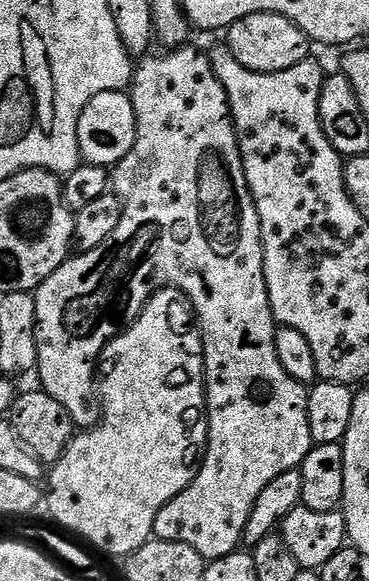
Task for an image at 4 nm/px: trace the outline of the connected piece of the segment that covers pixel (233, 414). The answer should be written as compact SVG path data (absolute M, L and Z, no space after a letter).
M182 47L172 51L162 52L162 57L149 55L144 58L133 70L133 83L131 86L131 96L135 107L135 119L137 120L137 134L135 135L135 147L127 151L127 155L111 173L111 189L117 194L118 199L123 203L123 219L119 219L119 227L115 227L115 232L111 239L103 239L95 251L77 253L70 256L68 261L64 261L45 282L35 290L37 302L35 311L37 312L37 367L35 377L41 380L40 388L51 399L56 399L71 415L74 426L78 430L84 431L94 429L101 421L101 402L99 400L99 362L101 352L109 346L111 341L124 329L136 321L137 316L144 311L147 302L152 299L154 293L161 289L172 287L181 289L191 299L193 311L197 315L197 320L201 327L201 338L203 339L203 351L205 352L205 412L209 414L209 443L205 447L205 452L201 459L201 468L197 470L195 479L155 519L153 537L158 541L178 541L187 543L187 547L195 547L199 555L205 558L206 562L218 561L221 557L226 557L238 552L242 544L247 519L251 519L251 511L279 475L283 471L291 471L302 465L305 457L313 450L314 444L311 439L311 423L307 423L307 403L309 402L309 389L302 385L300 381L291 379L287 371L283 371L283 363L279 363L279 355L275 355L275 335L278 326L273 319L271 303L267 295L267 279L263 271L263 243L261 242L261 228L259 227L259 215L255 211L255 203L251 191L247 187L247 175L243 171L243 159L239 151L237 142L237 129L233 125L233 116L227 103L227 91L223 91L223 83L215 79L215 71L209 62L208 52L193 49L194 47Z

